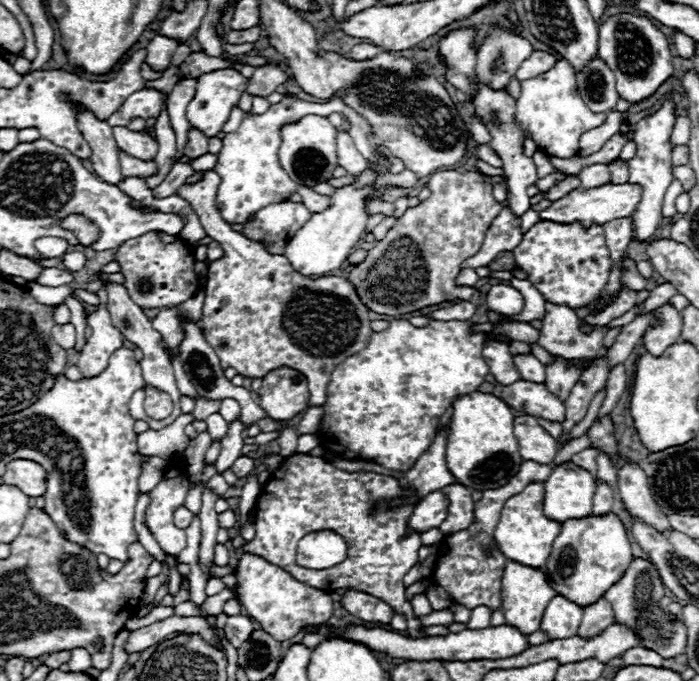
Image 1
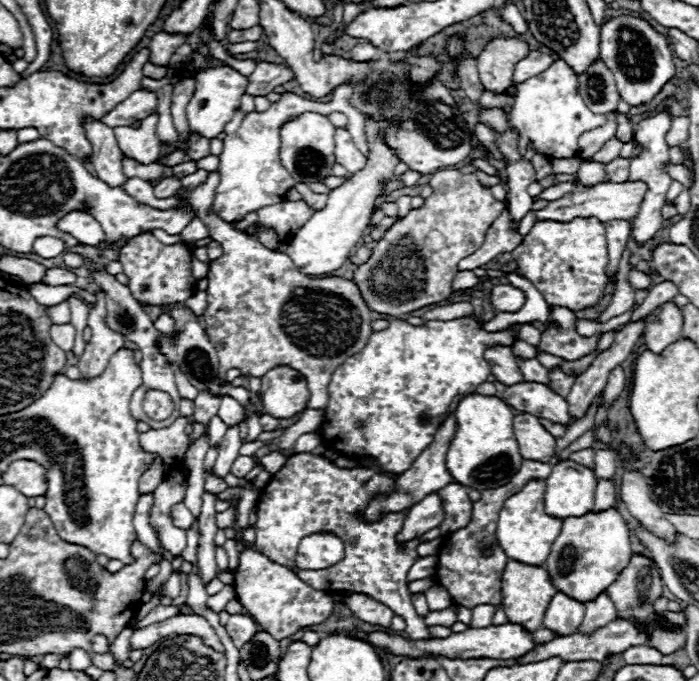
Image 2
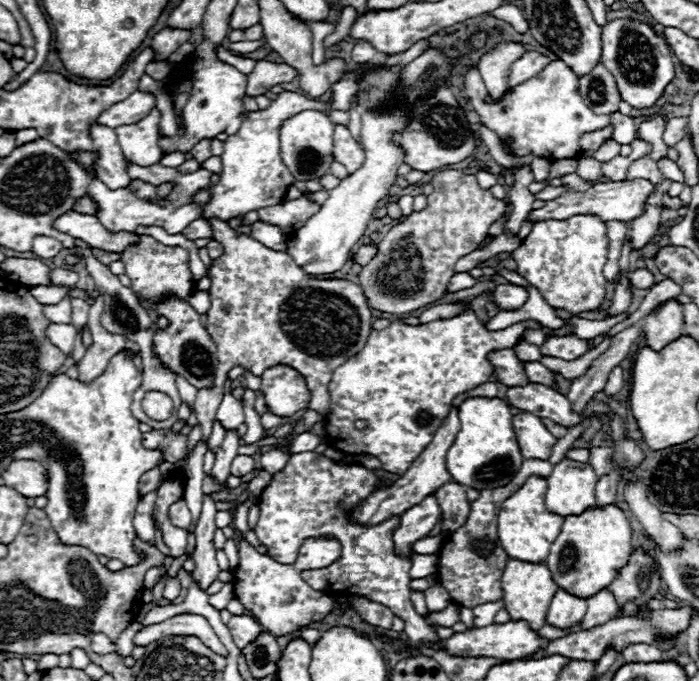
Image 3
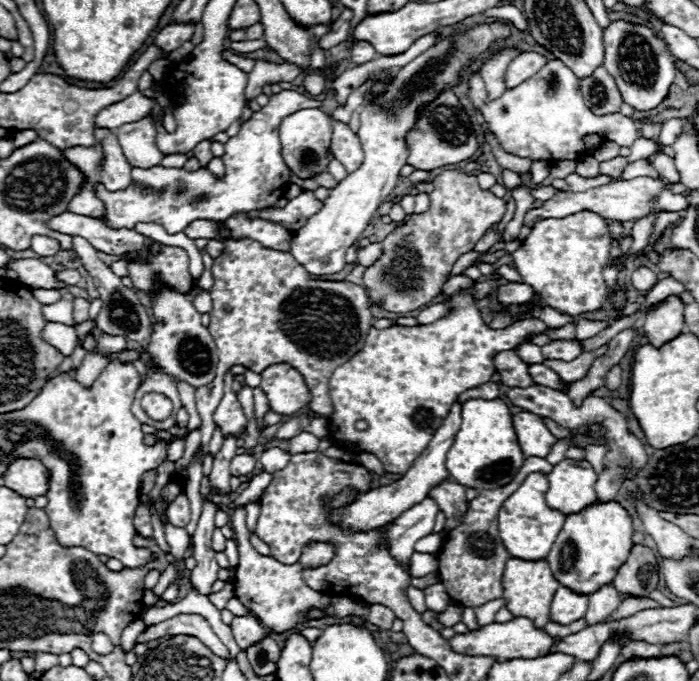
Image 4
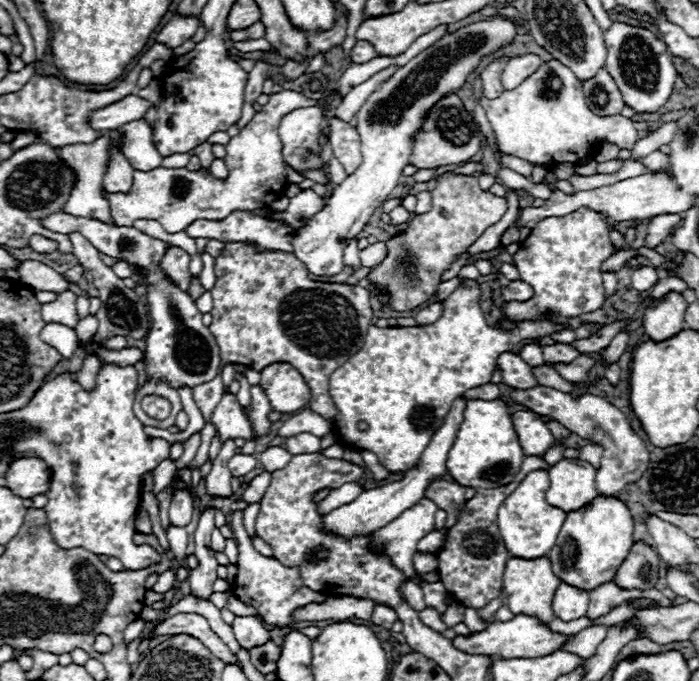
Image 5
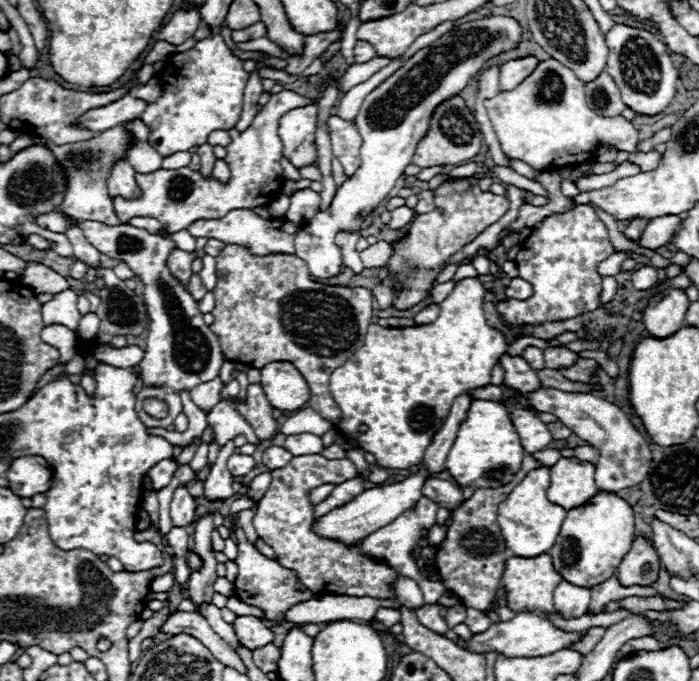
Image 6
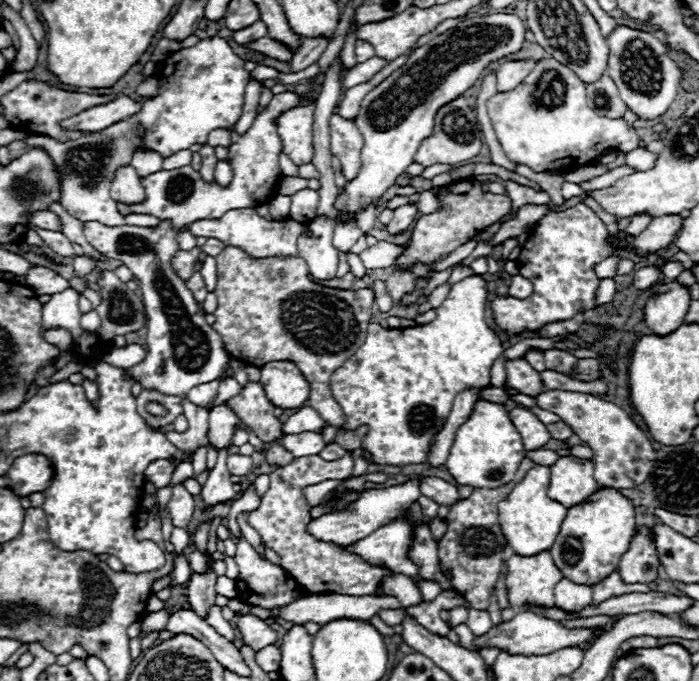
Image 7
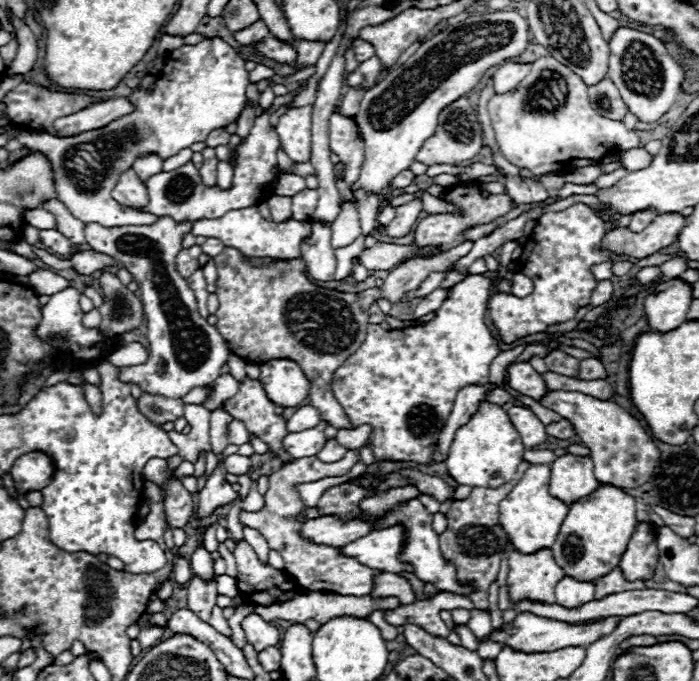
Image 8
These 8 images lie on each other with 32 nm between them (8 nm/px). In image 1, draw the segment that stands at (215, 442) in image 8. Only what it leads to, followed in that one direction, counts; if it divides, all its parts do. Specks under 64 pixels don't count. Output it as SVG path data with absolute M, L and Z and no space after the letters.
M224 398L222 400L222 404L220 404L220 416L230 424L230 422L236 422L236 420L240 420L240 404L236 402L236 400L232 400L232 398Z

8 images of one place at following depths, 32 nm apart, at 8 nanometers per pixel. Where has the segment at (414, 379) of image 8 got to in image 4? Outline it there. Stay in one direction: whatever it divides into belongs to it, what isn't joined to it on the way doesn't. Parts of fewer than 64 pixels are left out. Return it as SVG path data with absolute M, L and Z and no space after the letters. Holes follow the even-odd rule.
M458 290L450 298L450 312L426 326L390 326L384 330L372 328L364 348L354 354L344 366L336 368L330 378L330 398L334 416L330 418L330 434L334 444L350 452L372 452L380 458L386 472L404 474L422 450L432 440L432 434L442 426L440 420L450 412L452 402L466 390L490 382L494 374L494 356L504 350L514 350L534 334L550 330L542 320L528 318L498 330L492 330L476 308L474 294ZM366 420L366 430L356 430L356 422Z

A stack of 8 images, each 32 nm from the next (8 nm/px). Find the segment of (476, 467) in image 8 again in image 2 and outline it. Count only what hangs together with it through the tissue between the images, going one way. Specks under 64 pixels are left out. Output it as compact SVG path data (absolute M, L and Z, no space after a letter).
M470 394L458 402L456 418L458 418L458 430L446 454L446 468L452 474L452 478L458 484L476 490L498 488L508 484L524 460L520 456L512 428L512 420L514 420L512 408L496 396Z

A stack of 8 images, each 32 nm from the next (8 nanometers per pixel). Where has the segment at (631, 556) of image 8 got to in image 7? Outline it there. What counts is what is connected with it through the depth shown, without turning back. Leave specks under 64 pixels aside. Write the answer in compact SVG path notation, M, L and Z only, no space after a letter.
M642 526L630 540L628 552L620 560L620 576L624 582L652 582L656 578L658 570L658 550L654 546L652 536L648 530Z

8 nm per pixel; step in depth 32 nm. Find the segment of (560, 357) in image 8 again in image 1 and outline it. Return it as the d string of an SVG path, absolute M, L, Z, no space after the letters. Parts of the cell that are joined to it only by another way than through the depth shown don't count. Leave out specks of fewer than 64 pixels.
M546 302L546 318L542 320L538 342L554 356L562 356L566 360L580 360L588 356L596 358L604 352L604 334L604 328L596 328L592 334L582 334L576 310Z

